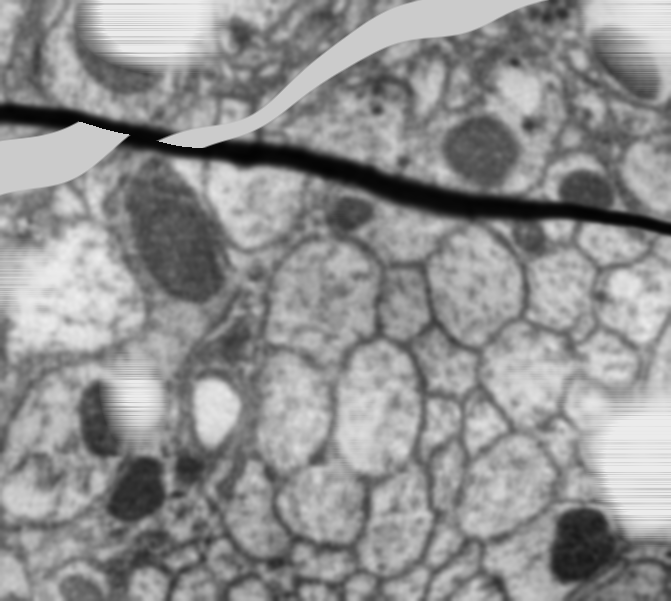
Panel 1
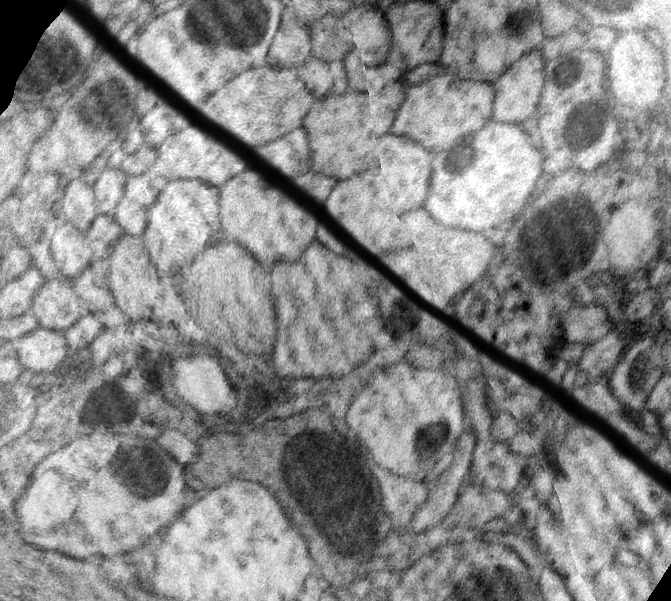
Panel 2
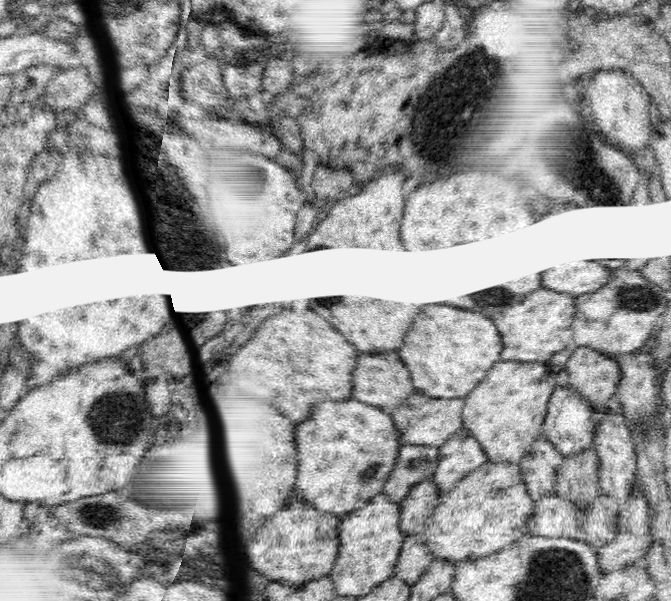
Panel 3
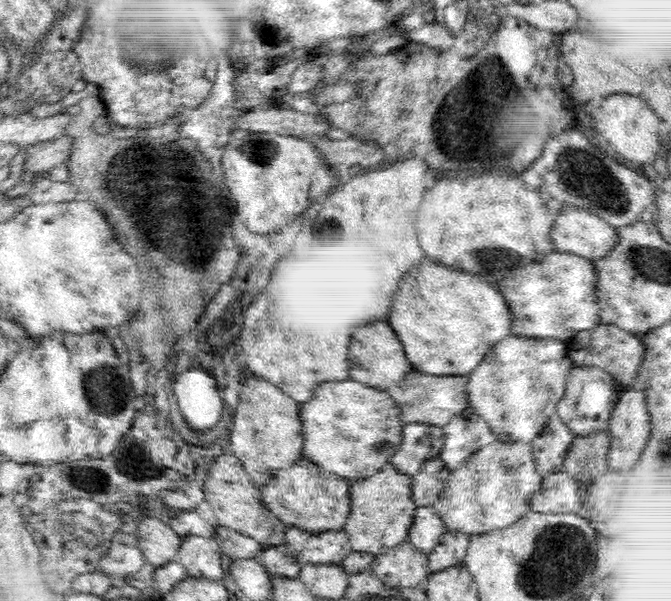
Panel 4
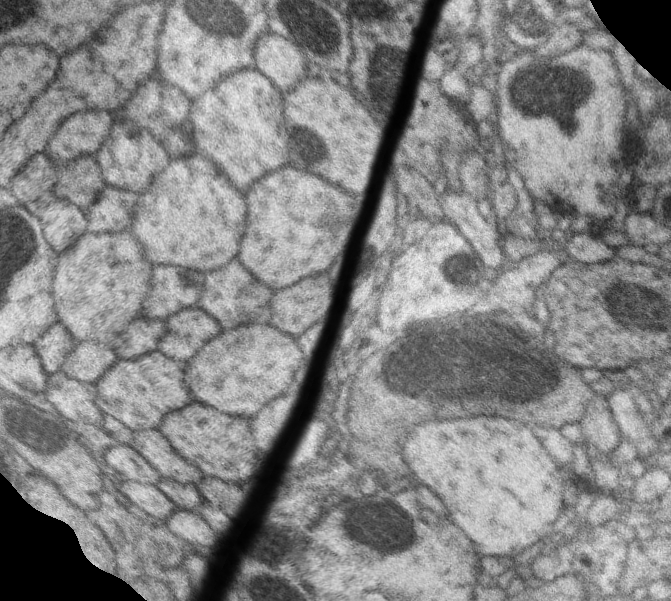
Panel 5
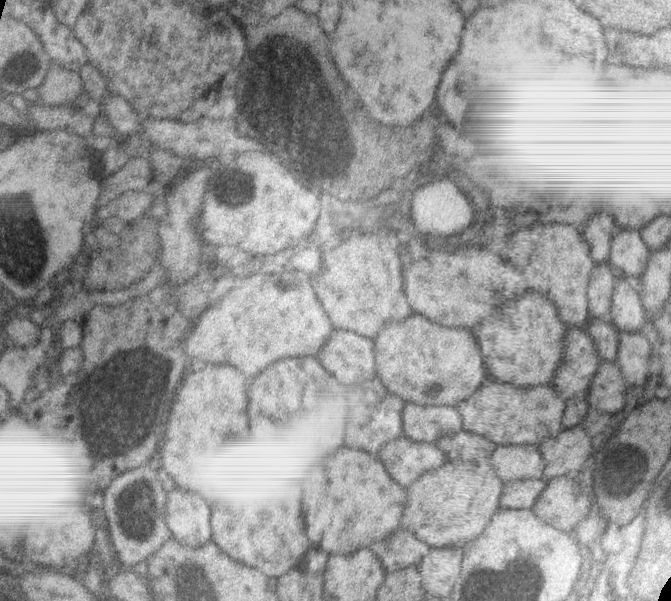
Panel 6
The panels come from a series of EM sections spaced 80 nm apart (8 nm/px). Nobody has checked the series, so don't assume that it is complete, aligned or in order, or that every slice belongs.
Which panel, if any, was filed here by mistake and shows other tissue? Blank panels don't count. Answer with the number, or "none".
none

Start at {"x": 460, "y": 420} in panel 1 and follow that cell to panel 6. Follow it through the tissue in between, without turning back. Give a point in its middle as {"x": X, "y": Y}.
{"x": 425, "y": 423}

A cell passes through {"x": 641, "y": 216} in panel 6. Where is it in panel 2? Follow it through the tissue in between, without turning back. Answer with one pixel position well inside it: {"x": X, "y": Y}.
{"x": 40, "y": 352}

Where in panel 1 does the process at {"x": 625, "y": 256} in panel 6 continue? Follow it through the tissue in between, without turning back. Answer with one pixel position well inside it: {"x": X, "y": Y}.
{"x": 194, "y": 593}

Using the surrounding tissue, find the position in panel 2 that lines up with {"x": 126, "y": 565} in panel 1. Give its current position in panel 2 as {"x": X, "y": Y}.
{"x": 48, "y": 383}

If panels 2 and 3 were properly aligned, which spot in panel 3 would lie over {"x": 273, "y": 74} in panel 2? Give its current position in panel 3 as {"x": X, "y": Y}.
{"x": 520, "y": 518}

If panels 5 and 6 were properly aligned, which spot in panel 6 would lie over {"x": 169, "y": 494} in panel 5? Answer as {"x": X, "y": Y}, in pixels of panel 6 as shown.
{"x": 612, "y": 344}

